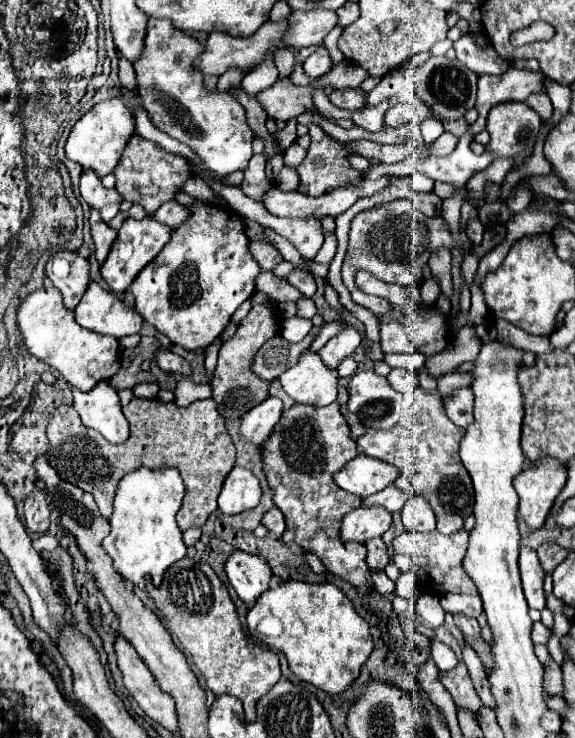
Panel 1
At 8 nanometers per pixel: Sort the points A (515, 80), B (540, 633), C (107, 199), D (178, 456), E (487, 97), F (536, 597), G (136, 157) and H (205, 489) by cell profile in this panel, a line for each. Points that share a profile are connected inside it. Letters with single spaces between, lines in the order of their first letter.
A E
B
C
D H
F
G

